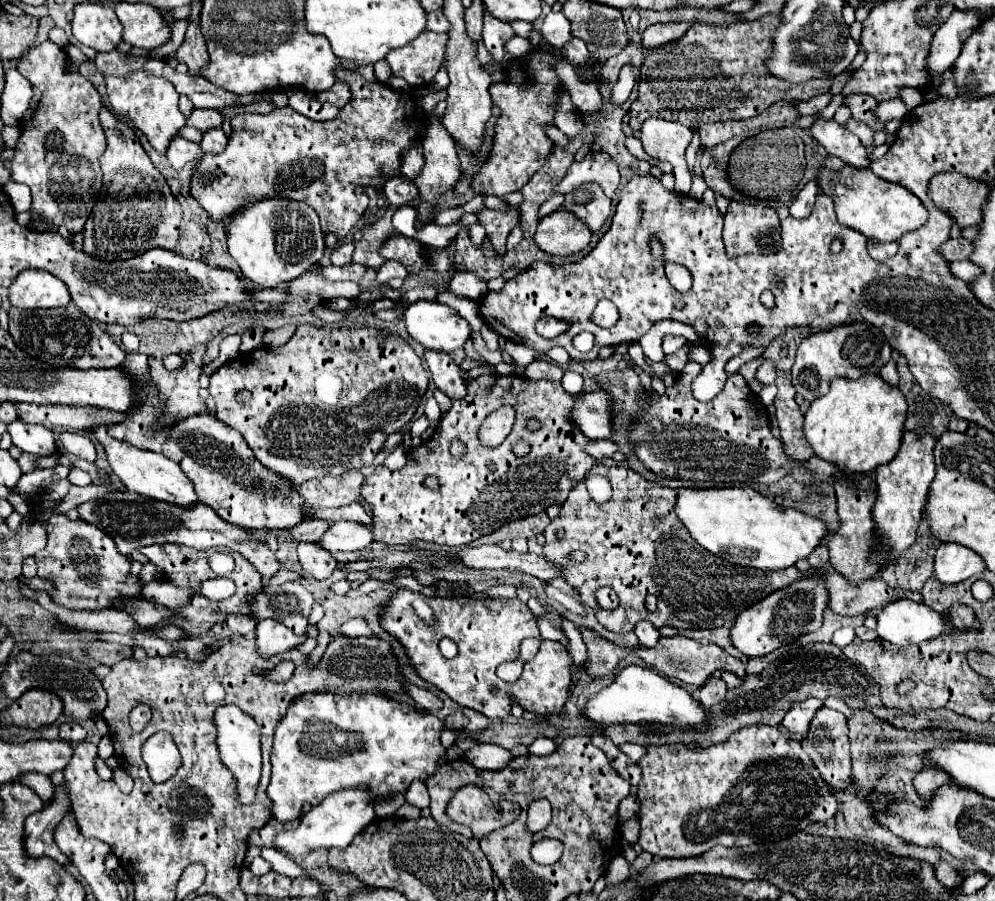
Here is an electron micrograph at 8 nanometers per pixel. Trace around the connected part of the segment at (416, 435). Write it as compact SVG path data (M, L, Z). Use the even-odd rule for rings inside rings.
M422 415L412 423L412 426L410 427L410 432L412 435L410 447L416 448L422 444L422 433L425 432L429 426L430 423L425 415Z

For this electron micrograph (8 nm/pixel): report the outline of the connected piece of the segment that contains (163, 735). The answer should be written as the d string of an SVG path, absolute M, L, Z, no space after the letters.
M156 732L142 747L142 758L153 782L164 782L180 768L180 752L168 732Z

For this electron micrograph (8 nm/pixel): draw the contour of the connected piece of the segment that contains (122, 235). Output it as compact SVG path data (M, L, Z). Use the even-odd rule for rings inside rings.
M102 108L100 122L108 140L106 152L100 156L104 182L100 198L96 200L96 206L82 232L82 250L104 262L128 260L144 254L150 248L174 250L182 222L178 198L170 192L164 176L154 168L128 124L116 120L108 108Z

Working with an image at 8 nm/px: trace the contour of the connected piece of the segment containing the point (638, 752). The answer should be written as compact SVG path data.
M626 742L618 745L620 750L627 754L633 762L638 762L647 752L644 746L638 744L632 744L630 742Z

